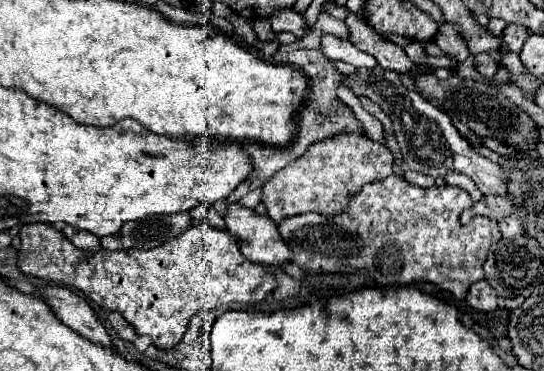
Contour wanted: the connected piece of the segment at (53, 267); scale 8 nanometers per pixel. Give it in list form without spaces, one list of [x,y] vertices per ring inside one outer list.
[[[27,223],[19,229],[19,269],[25,275],[51,281],[55,285],[65,285],[69,289],[81,291],[85,297],[91,297],[93,303],[109,311],[119,311],[135,327],[139,335],[149,335],[153,345],[159,349],[173,349],[187,331],[189,319],[201,309],[209,311],[225,303],[259,303],[269,291],[275,289],[273,273],[263,265],[251,265],[243,261],[239,251],[239,237],[229,231],[215,229],[209,225],[191,225],[183,235],[171,239],[155,249],[135,249],[135,251],[107,251],[99,249],[97,253],[81,251],[69,243],[61,231],[53,229],[47,223]]]

